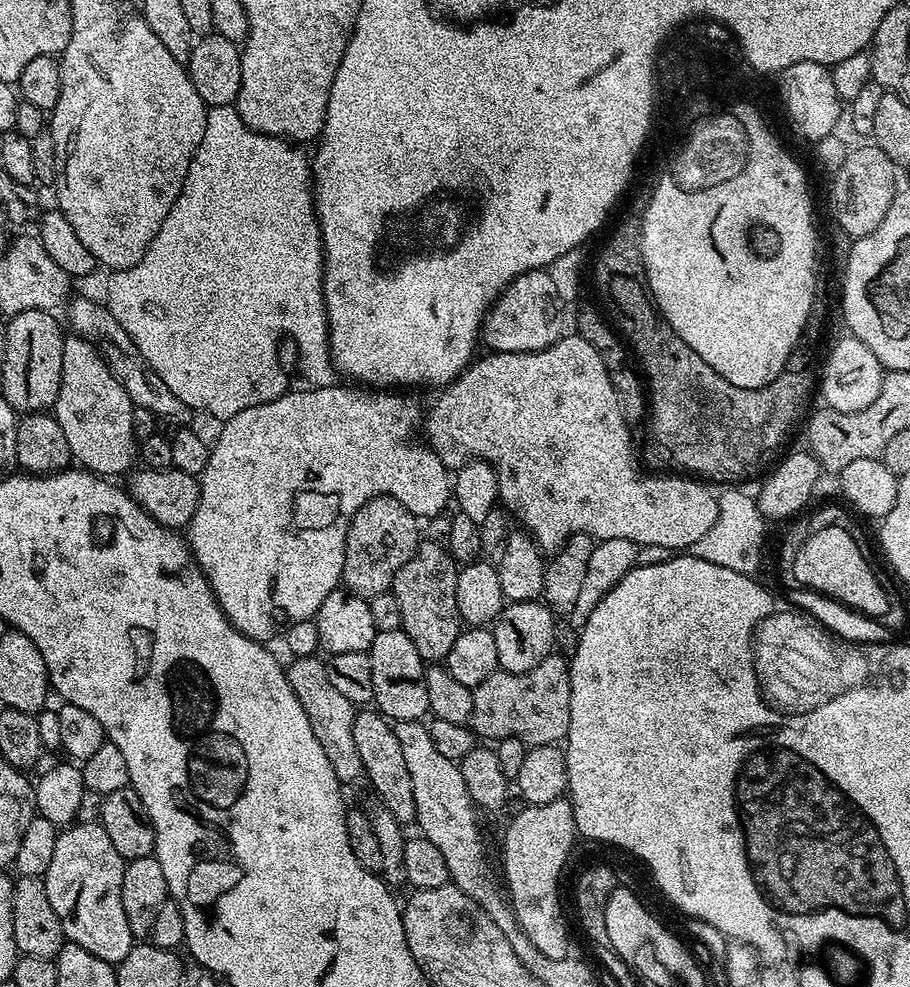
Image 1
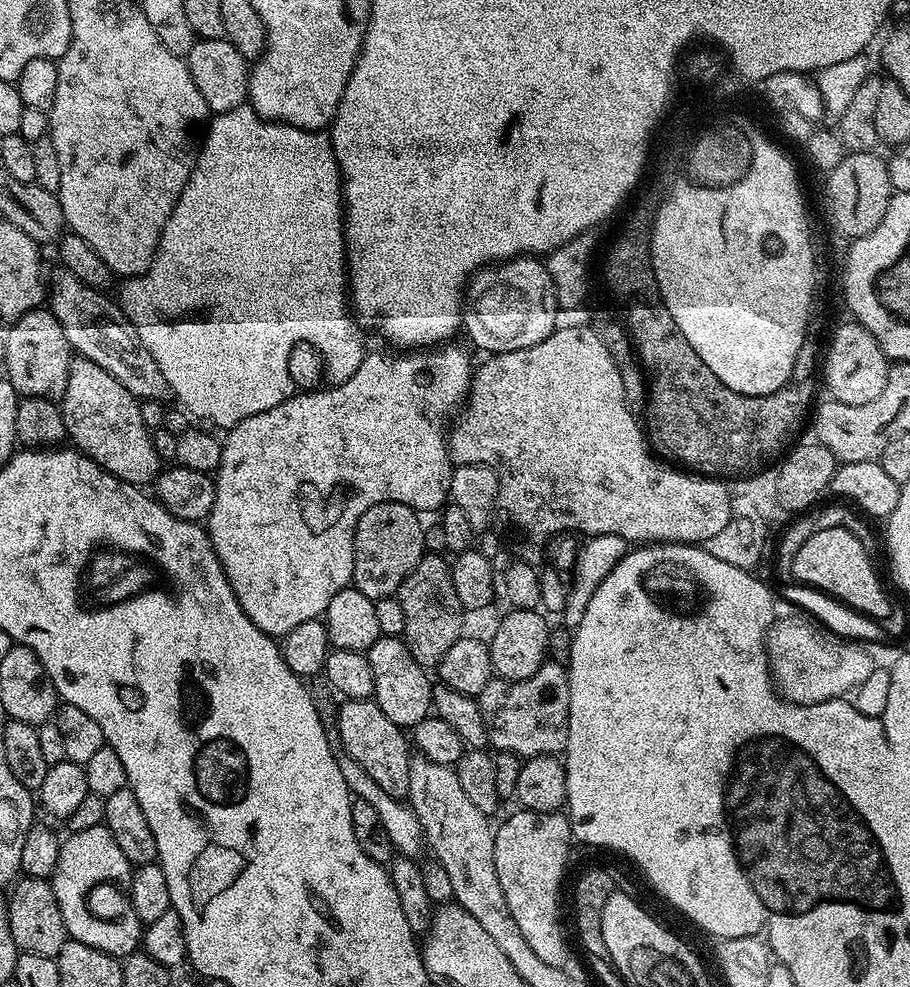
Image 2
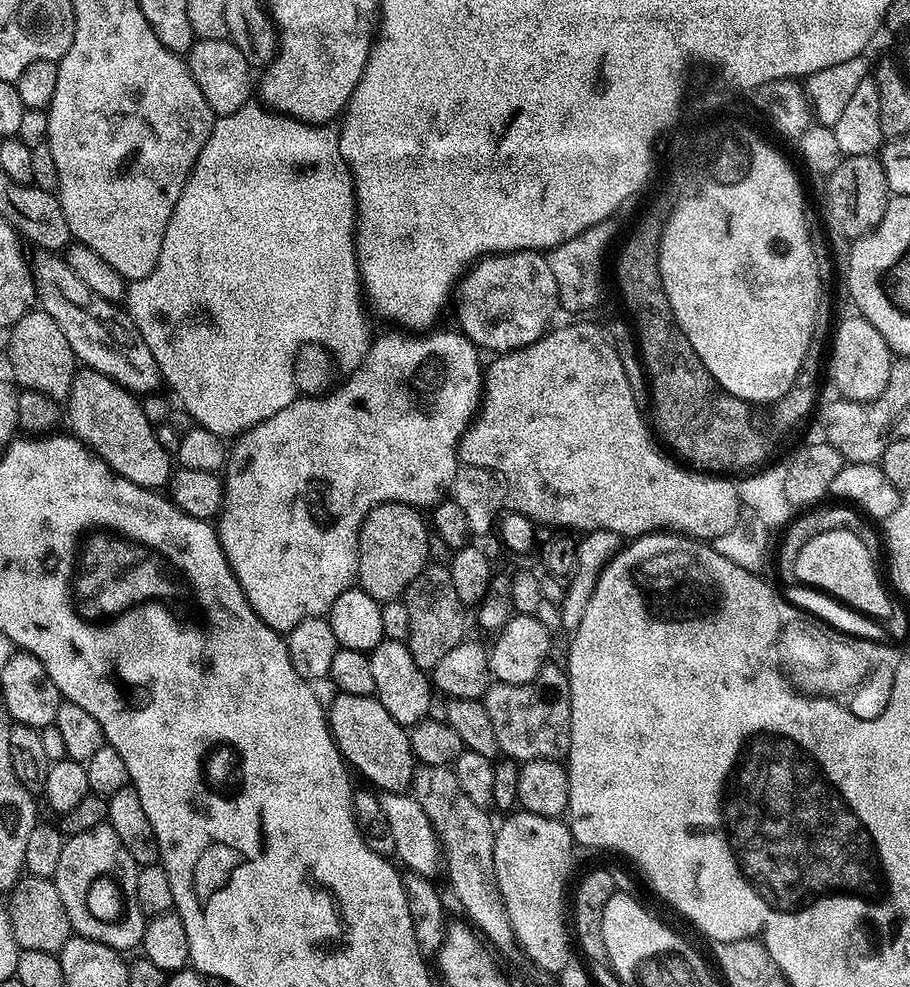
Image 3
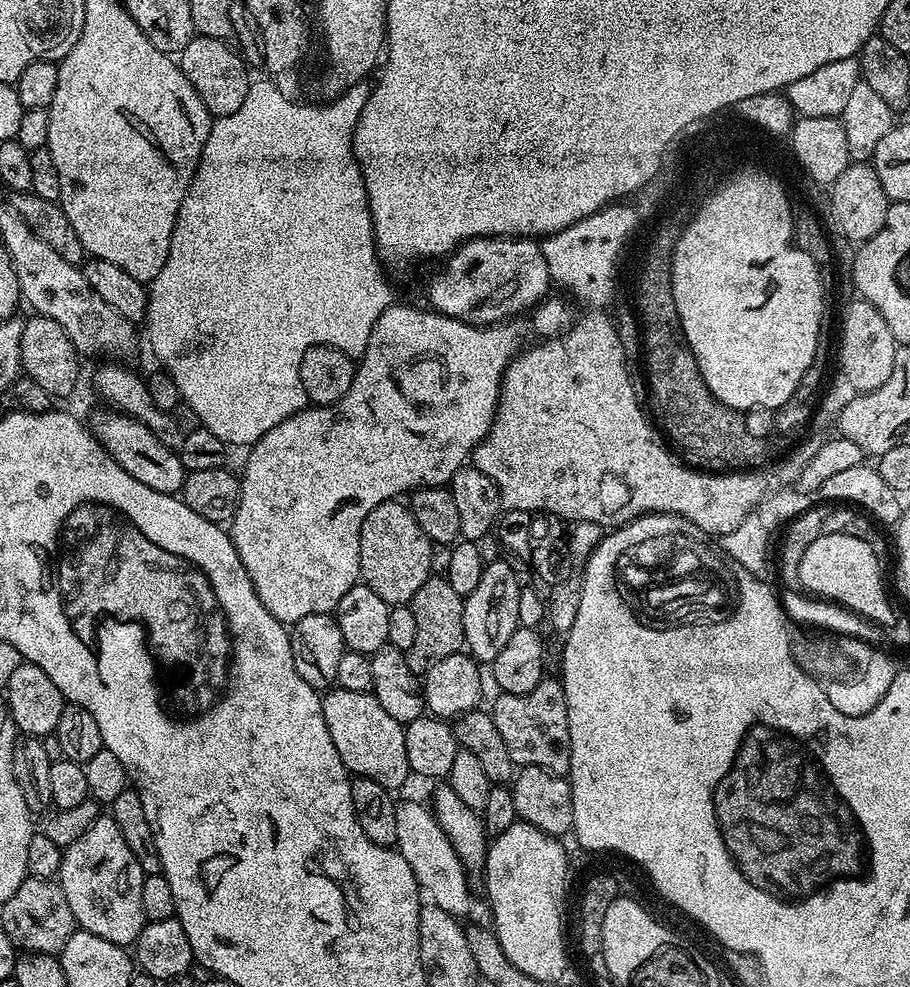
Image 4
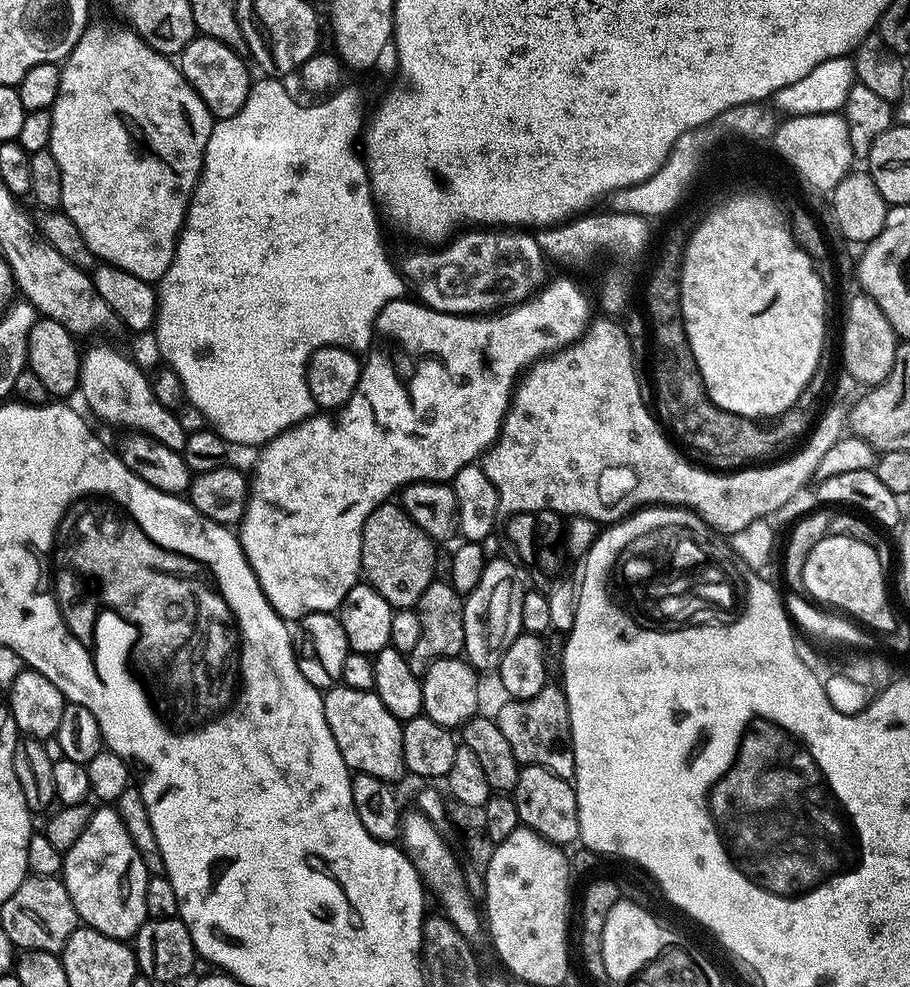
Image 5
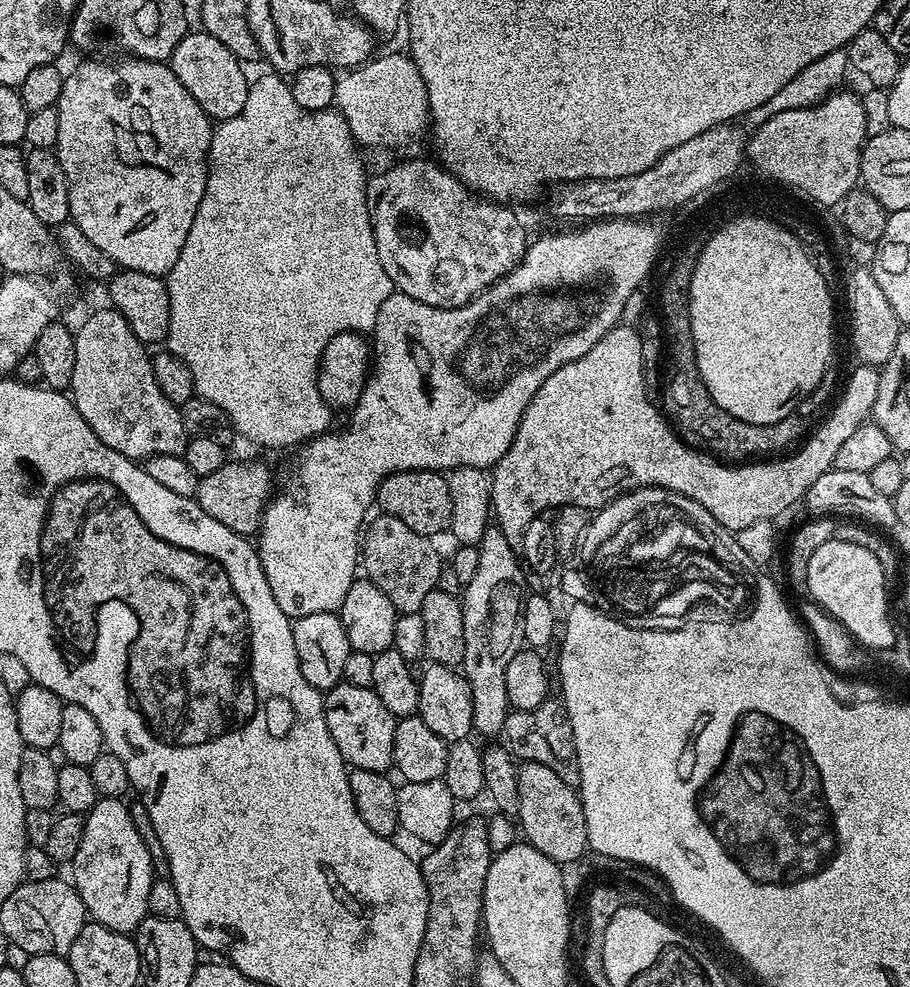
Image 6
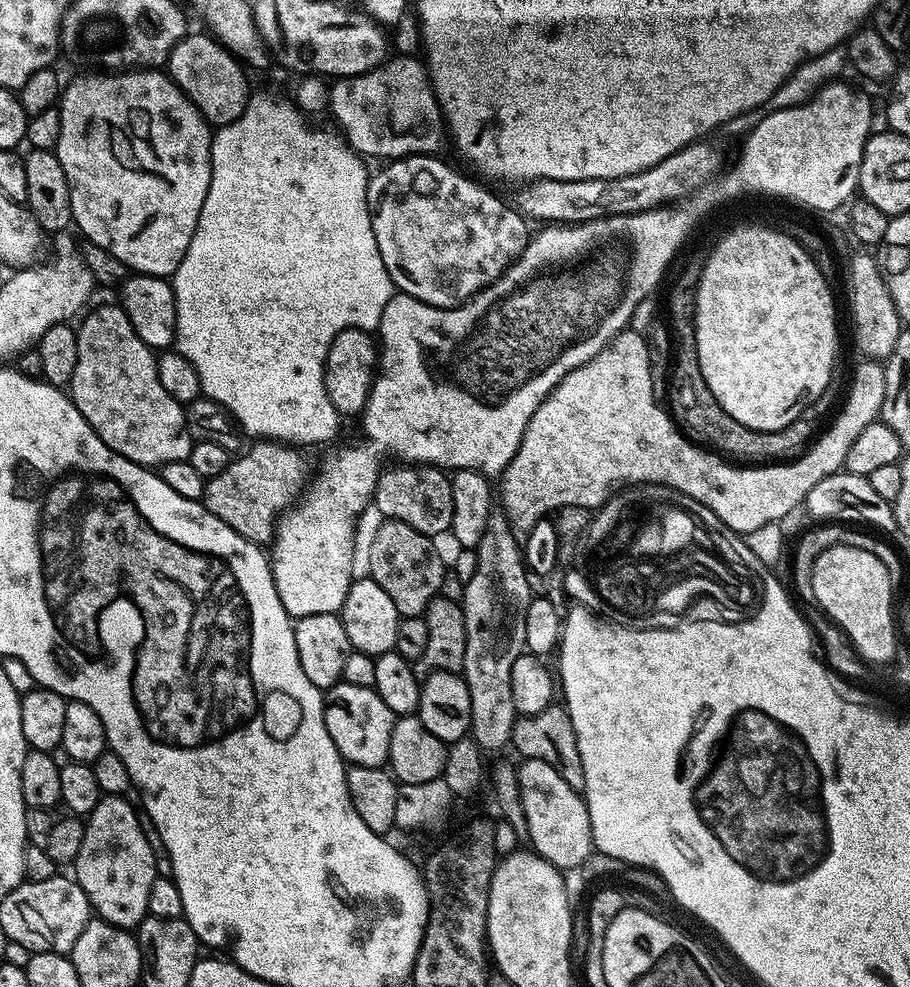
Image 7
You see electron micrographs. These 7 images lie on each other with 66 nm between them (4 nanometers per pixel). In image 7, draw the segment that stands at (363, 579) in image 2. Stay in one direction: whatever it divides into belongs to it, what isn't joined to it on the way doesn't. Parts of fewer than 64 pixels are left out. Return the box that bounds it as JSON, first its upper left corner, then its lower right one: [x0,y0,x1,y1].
[367,519,446,617]

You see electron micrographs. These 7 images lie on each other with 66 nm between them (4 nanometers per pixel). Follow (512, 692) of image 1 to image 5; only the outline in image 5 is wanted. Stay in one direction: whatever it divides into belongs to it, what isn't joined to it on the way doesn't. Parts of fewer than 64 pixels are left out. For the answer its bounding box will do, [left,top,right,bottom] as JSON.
[494,686,576,781]

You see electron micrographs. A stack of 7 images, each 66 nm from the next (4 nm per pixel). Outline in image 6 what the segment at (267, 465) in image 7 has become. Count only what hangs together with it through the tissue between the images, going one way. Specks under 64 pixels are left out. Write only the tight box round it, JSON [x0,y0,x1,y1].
[194,460,273,538]

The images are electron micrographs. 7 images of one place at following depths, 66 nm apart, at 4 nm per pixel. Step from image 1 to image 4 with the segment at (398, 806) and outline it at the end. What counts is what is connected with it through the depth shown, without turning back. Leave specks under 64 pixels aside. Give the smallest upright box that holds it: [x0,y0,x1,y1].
[320,687,410,790]

